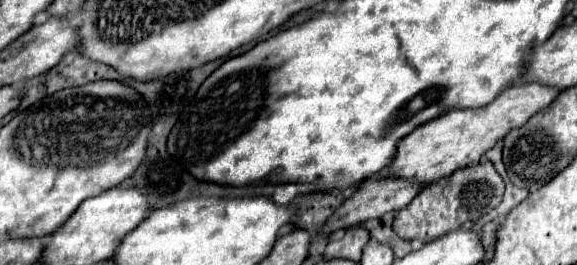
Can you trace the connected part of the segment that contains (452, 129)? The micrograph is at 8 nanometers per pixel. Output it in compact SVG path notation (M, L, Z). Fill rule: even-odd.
M519 83L501 91L489 105L481 109L449 111L417 127L397 143L397 153L387 167L387 177L399 177L411 183L419 181L421 185L429 185L453 175L453 171L457 169L479 163L481 155L485 155L499 139L503 139L509 129L525 125L525 121L539 109L545 109L557 97L557 93L559 89L555 87L545 87L539 83Z

